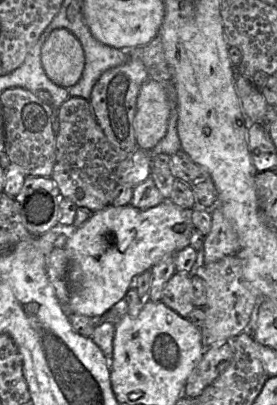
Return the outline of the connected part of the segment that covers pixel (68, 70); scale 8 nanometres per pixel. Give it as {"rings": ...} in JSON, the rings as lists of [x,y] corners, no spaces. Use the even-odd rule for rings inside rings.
{"rings":[[[65,28],[53,30],[41,48],[41,62],[47,77],[63,88],[74,86],[85,67],[80,41]]]}

